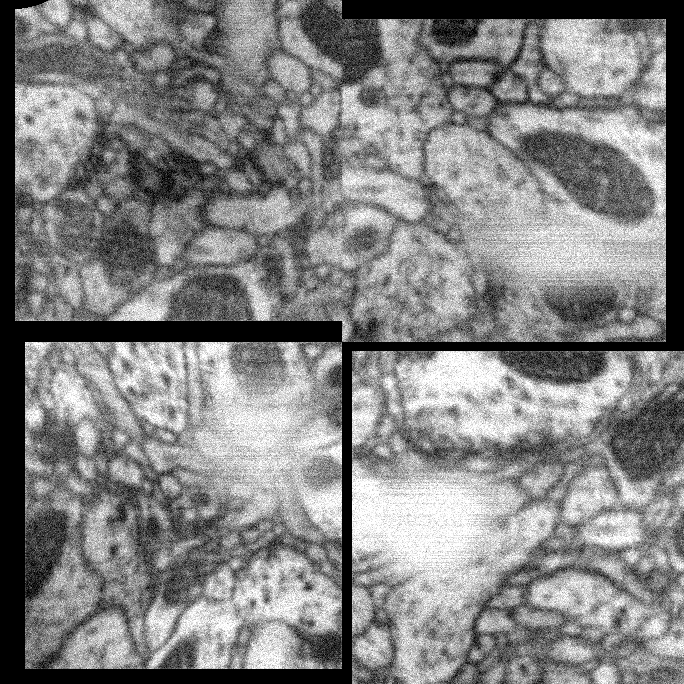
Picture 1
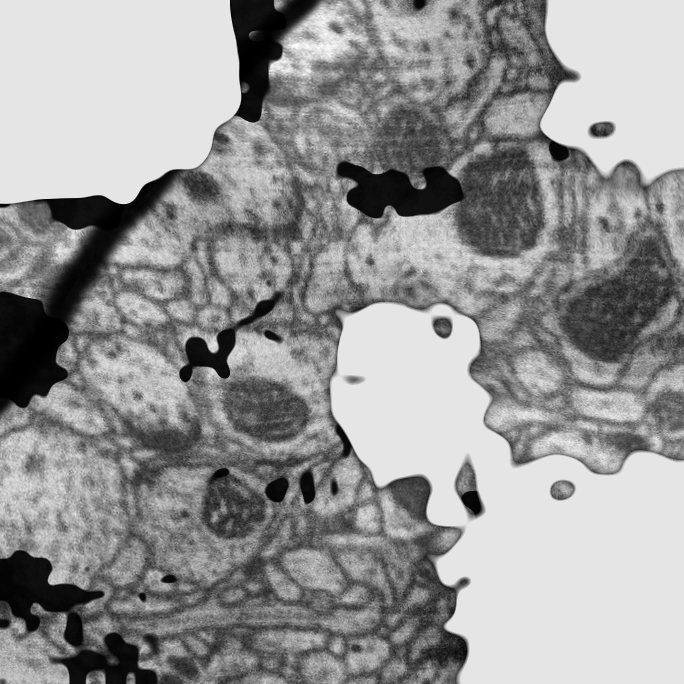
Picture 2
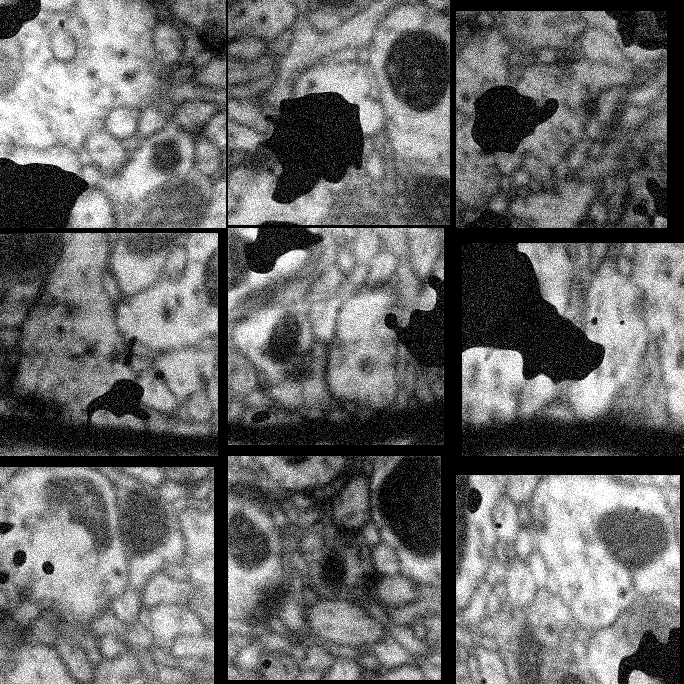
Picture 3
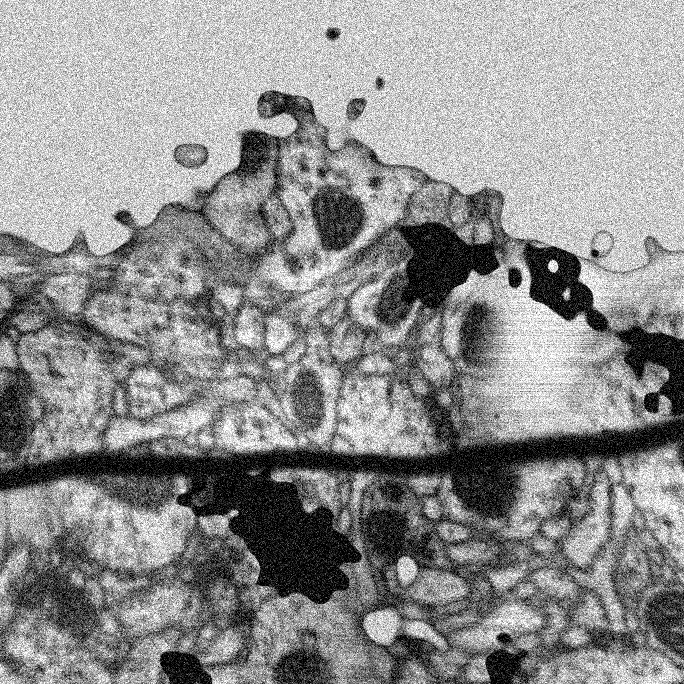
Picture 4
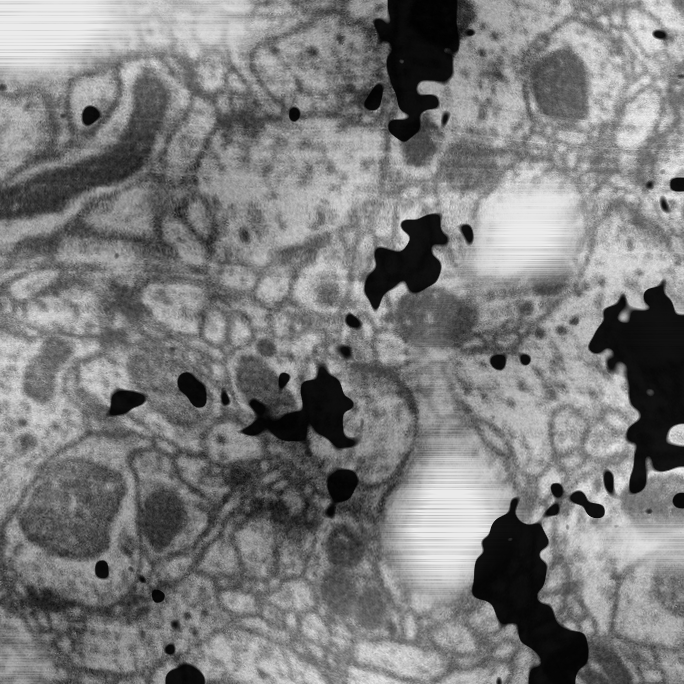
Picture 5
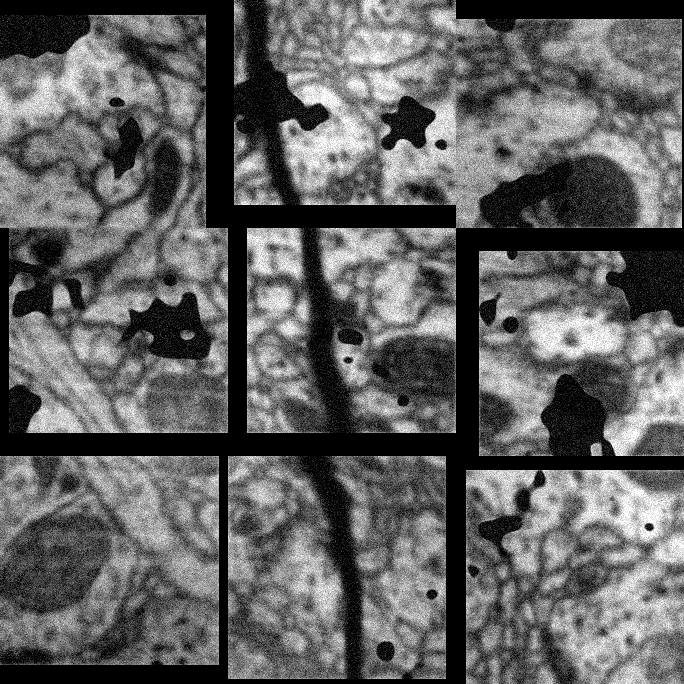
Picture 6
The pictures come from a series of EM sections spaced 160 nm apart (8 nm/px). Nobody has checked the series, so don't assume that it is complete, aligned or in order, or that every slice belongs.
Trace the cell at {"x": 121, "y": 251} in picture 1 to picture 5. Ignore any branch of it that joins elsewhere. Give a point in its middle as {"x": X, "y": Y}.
{"x": 466, "y": 174}

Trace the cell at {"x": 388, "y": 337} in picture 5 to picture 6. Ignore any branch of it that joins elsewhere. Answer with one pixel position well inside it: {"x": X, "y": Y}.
{"x": 370, "y": 399}

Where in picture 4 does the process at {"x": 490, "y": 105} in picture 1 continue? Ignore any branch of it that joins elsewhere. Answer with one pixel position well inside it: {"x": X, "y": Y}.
{"x": 251, "y": 322}

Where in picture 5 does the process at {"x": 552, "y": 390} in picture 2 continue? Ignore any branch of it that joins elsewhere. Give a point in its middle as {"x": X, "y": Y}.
{"x": 569, "y": 429}

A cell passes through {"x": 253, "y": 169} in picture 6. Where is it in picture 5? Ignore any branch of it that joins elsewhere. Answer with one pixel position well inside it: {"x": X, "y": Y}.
{"x": 181, "y": 158}

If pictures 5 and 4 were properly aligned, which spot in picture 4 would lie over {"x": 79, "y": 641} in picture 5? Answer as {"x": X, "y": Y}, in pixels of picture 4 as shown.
{"x": 120, "y": 616}

